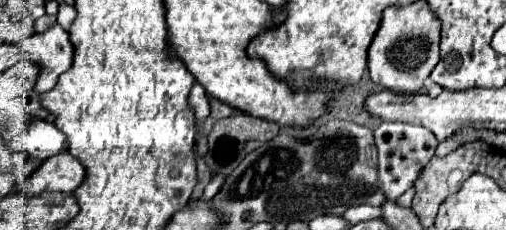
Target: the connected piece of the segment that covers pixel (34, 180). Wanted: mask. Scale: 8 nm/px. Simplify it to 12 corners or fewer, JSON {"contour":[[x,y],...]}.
{"contour":[[63,151],[43,165],[17,191],[73,193],[85,167]]}

